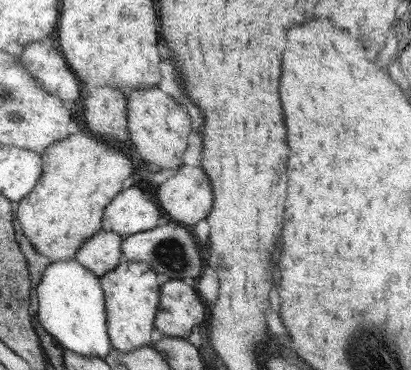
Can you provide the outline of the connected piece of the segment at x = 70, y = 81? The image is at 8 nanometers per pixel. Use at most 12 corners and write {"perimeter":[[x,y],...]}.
{"perimeter":[[53,38],[19,57],[32,78],[62,101],[80,99],[80,80]]}

